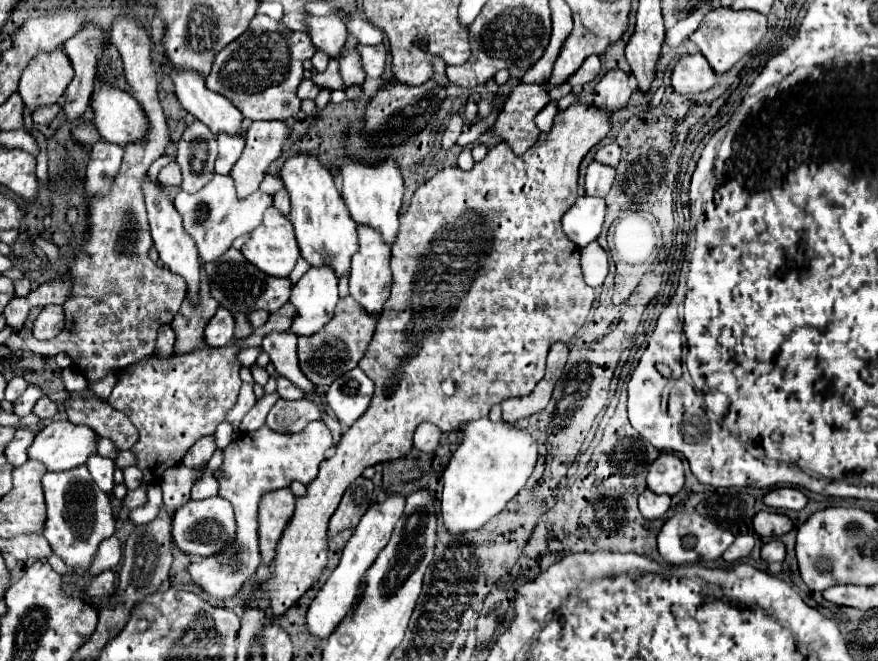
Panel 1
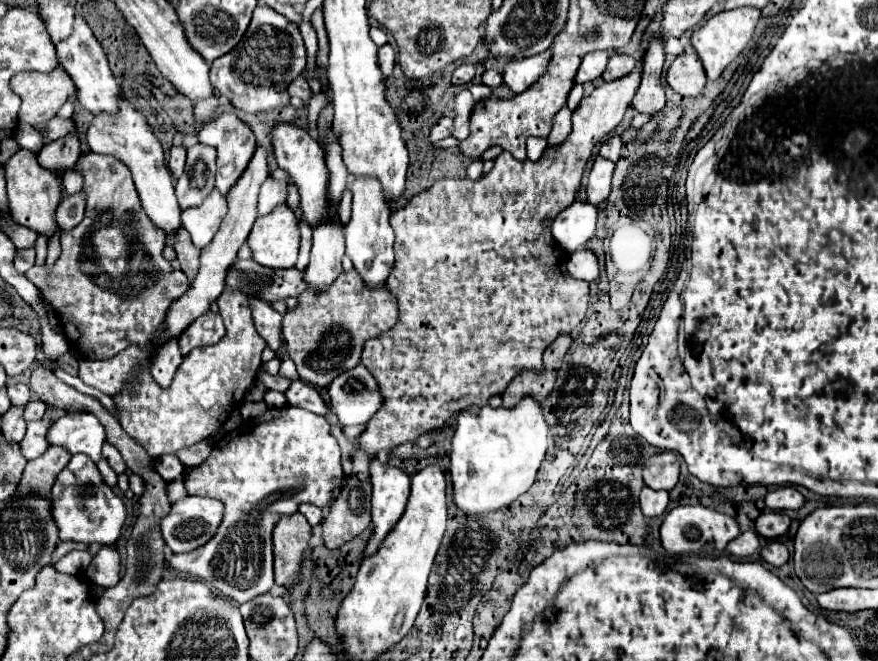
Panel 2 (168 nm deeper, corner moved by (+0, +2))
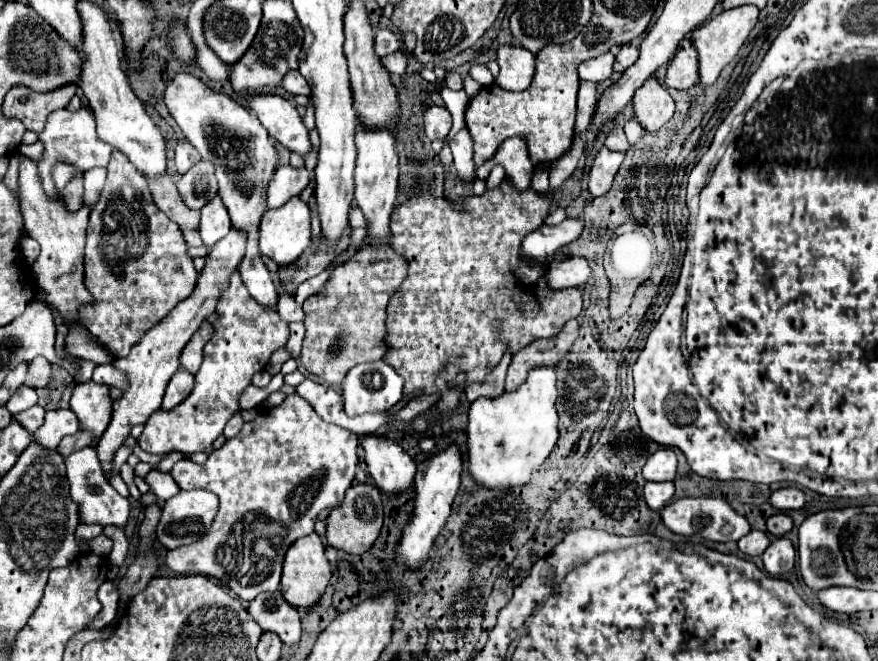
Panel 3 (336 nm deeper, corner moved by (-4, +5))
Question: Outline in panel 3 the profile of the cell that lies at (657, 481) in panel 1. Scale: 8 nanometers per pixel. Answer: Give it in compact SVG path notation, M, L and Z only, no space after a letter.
M659 449L653 453L645 467L643 467L643 477L647 481L673 481L677 475L677 457L671 449Z

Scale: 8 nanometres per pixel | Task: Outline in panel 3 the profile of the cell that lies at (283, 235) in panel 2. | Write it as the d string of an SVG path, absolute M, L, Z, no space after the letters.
M291 197L279 209L267 209L259 223L259 249L271 257L277 265L289 265L297 261L311 243L311 217L309 207L299 197Z

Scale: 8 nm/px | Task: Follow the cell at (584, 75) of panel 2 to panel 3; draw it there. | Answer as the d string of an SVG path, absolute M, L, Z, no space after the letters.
M603 53L599 57L593 57L593 59L585 59L581 65L579 65L579 79L583 81L603 81L611 75L613 71L613 53Z

